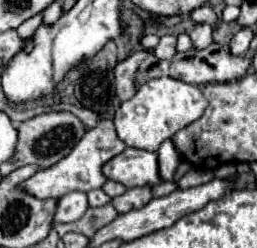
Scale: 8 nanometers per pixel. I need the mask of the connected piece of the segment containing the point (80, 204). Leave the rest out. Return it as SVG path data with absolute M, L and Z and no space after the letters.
M70 192L62 196L56 204L56 214L54 214L54 224L62 222L76 222L88 208L88 200L84 192Z

